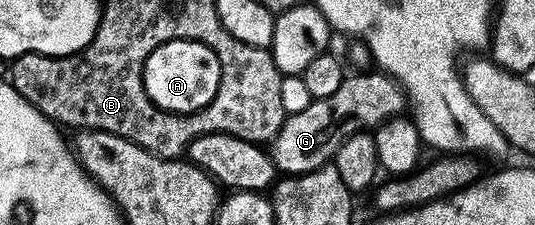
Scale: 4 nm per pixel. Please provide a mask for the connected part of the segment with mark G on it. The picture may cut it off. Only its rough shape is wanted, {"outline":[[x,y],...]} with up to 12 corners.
{"outline":[[382,72],[350,75],[292,113],[271,144],[278,173],[328,167],[360,132],[404,115]]}

